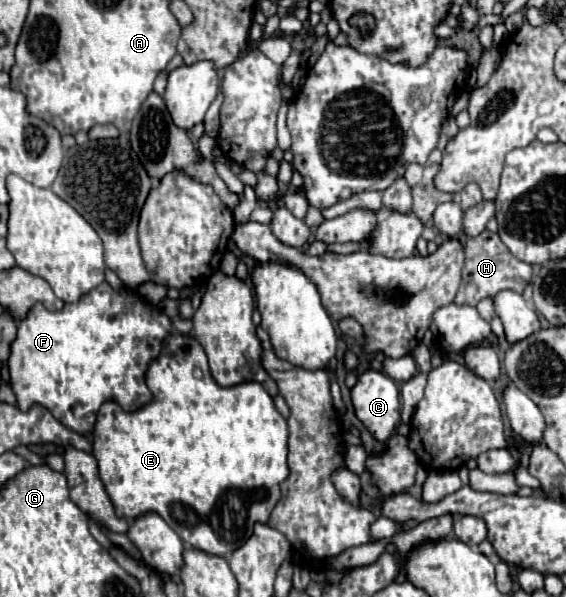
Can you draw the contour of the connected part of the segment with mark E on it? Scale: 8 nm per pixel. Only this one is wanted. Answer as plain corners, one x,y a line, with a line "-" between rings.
175,332
173,336
169,336
169,340
165,340
165,348
161,350
161,356
157,360
153,360
153,364
149,366
145,380
149,384
149,390
153,392
153,404
147,404
145,408
141,408
137,412
125,412
125,410
121,410
119,404
105,402
97,414
97,424
93,430
93,456
99,462
99,478
105,486
105,492
109,494
115,514
119,518
135,520
147,512
155,512
181,536
183,542
191,544
197,550
203,550
205,554
227,558
227,556
231,556
231,552
241,548
253,536
253,526
257,522
261,522
261,524
269,522
269,516
281,498
279,484
289,476
289,466
287,466
289,426
287,426
287,420
277,412
273,398
267,394
267,390
259,382
243,382
233,388
221,388
209,374
205,350
191,334
183,336
183,334

